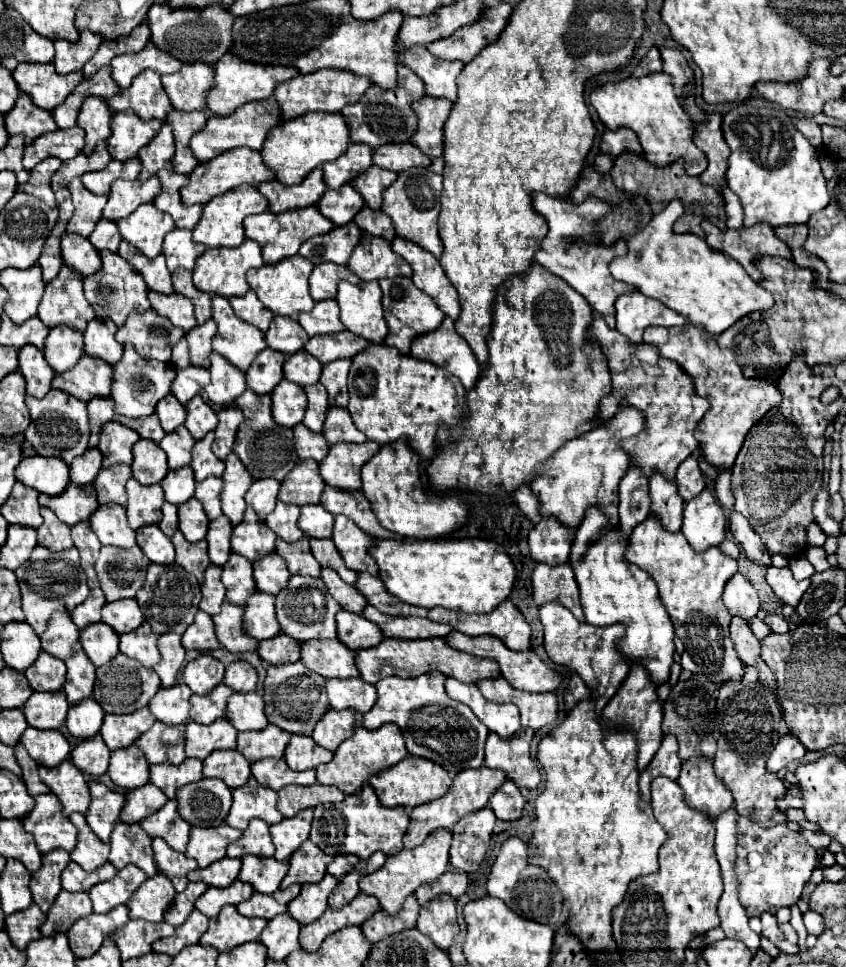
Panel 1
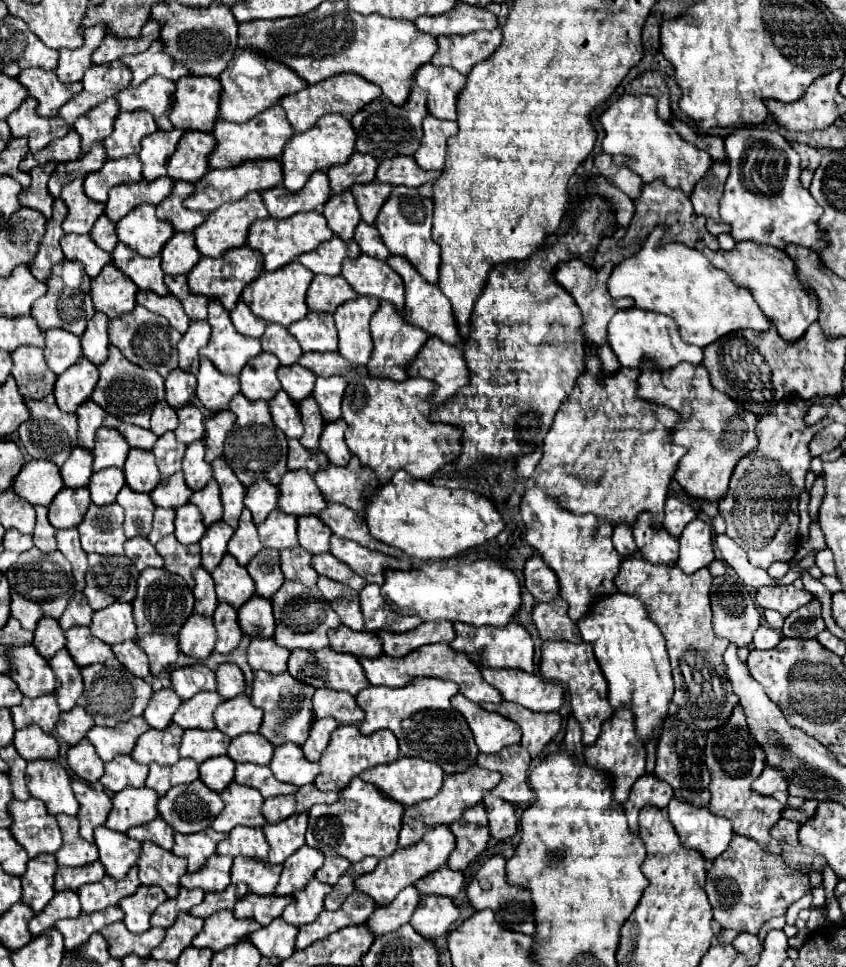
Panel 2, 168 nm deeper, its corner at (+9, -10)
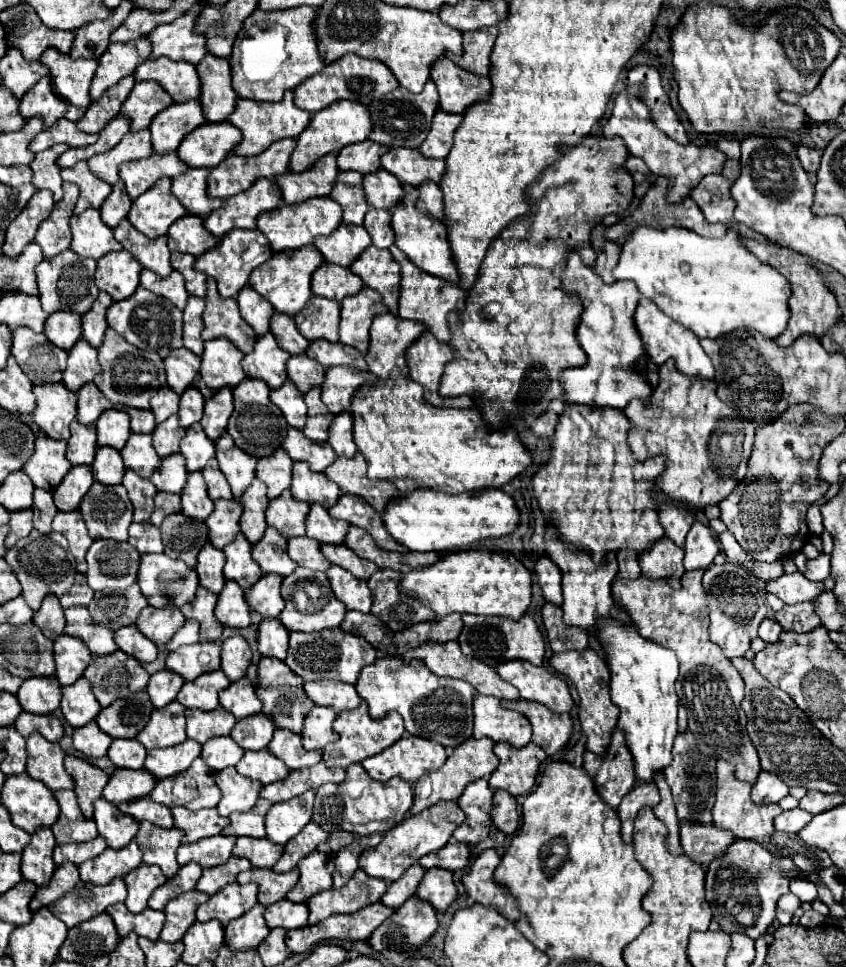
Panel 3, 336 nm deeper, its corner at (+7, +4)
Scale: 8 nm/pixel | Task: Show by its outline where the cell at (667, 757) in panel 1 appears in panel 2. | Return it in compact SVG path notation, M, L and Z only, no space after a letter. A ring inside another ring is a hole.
M647 772L643 778L639 778L629 792L629 800L623 804L627 820L629 820L629 830L631 832L639 830L637 816L639 816L641 808L645 808L645 806L665 808L669 804L671 796L673 796L673 788L667 782L659 780L657 776Z

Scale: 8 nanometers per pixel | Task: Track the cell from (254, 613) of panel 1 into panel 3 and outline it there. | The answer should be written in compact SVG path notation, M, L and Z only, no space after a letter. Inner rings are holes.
M263 574L261 580L247 592L247 604L265 618L279 616L283 610L283 598L279 592L281 580L283 578L279 574Z

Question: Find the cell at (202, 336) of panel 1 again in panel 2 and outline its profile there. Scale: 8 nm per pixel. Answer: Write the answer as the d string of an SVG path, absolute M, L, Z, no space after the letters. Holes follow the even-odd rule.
M205 320L201 322L191 322L189 330L183 334L179 340L179 368L197 374L199 370L199 350L207 344L211 336L211 328Z

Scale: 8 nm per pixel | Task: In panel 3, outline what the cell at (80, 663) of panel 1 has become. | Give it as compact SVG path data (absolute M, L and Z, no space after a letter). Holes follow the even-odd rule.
M61 634L55 640L55 664L57 664L57 680L61 686L69 686L77 682L77 678L83 676L83 670L91 662L91 652L81 642L81 638L73 638L67 634Z

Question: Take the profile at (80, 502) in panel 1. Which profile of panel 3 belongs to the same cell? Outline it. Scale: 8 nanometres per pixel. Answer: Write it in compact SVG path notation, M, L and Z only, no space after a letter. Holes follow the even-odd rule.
M73 466L63 482L55 488L53 500L61 512L71 512L79 506L81 498L93 484L91 466Z

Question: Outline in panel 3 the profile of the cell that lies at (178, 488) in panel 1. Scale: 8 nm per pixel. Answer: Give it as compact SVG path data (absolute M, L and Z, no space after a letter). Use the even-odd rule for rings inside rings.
M173 454L169 458L163 458L159 470L151 476L151 480L157 486L157 490L179 494L185 486L185 480L187 480L185 458L181 454Z

